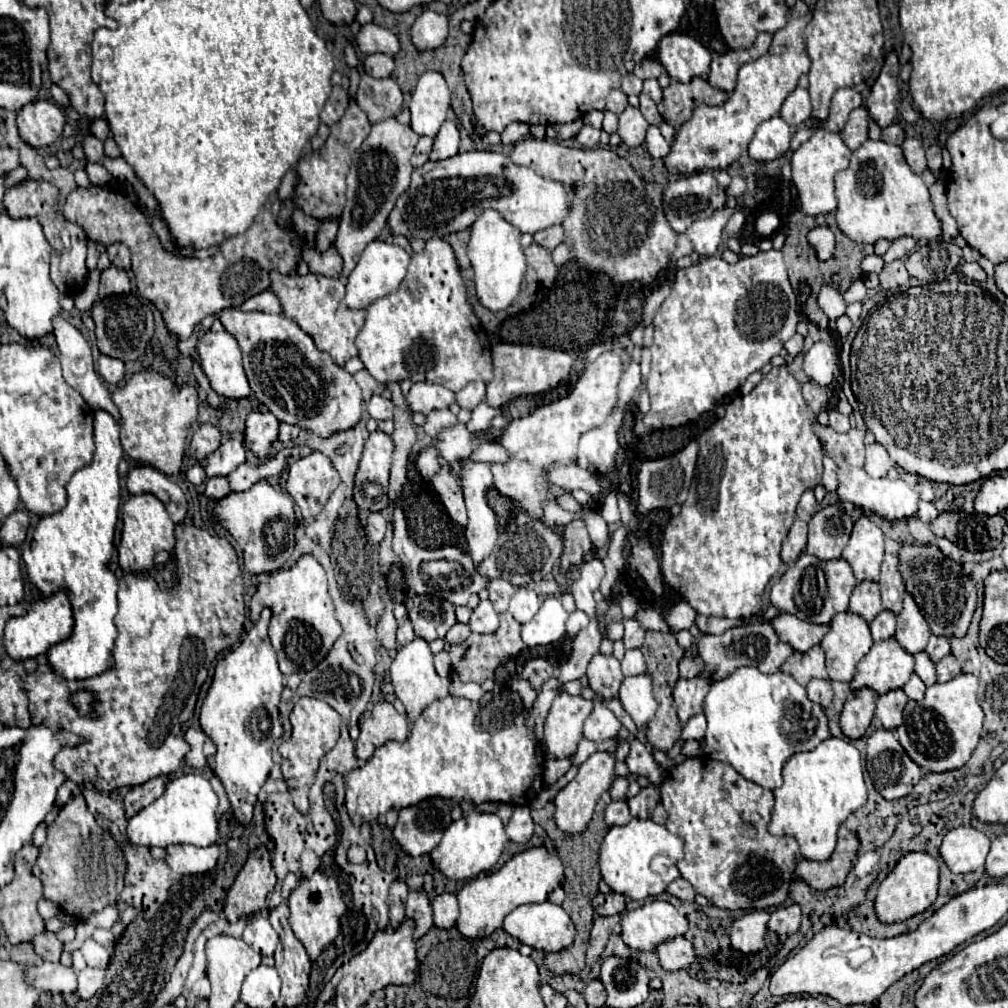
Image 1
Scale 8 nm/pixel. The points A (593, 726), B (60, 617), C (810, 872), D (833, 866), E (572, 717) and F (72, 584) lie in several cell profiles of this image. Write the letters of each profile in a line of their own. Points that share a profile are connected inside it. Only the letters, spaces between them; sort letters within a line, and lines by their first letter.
A
B
C D
E
F

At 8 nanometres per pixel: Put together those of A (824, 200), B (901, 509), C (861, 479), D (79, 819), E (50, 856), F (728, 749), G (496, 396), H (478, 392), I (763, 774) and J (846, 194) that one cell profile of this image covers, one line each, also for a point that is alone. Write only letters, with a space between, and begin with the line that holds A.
A
B C
D E
F I
G
H
J

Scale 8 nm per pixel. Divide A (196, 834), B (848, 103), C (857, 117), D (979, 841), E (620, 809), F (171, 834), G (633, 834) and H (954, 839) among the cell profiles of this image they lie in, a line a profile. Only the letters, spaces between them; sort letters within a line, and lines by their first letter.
A F
B
C
D H
E
G

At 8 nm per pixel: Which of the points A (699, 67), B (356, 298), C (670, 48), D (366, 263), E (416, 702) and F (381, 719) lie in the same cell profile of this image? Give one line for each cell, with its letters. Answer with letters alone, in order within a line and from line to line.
A C
B D
E
F

